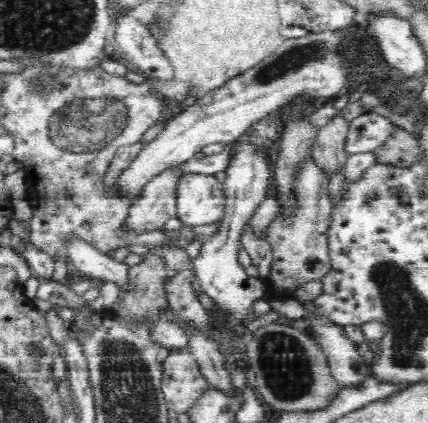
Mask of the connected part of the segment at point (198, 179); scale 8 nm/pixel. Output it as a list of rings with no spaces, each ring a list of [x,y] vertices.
[[[202,173],[184,174],[177,185],[177,218],[185,225],[203,232],[211,224],[221,222],[226,208],[222,183],[214,175]]]

